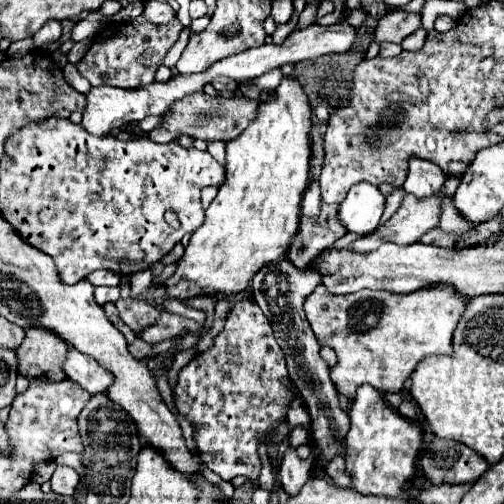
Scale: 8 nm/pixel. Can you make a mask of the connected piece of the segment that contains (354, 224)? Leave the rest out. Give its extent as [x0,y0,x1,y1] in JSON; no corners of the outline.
[339,183,385,235]

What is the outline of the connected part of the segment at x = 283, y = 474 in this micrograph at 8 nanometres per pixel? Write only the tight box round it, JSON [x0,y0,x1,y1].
[279,447,313,495]

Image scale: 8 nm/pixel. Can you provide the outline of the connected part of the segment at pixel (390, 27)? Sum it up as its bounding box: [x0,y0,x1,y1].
[375,11,421,43]

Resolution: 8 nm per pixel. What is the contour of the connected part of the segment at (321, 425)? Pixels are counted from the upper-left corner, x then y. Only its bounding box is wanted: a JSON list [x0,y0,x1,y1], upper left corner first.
[251,259,349,465]

